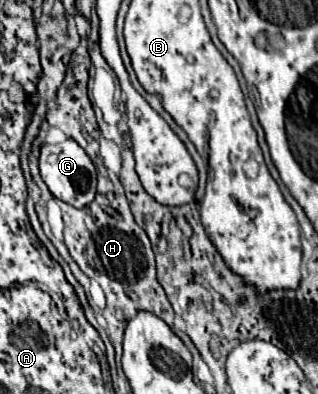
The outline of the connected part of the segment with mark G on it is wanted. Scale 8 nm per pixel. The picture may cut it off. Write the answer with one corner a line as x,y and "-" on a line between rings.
66,138
62,144
42,144
40,146
40,176
46,182
48,190
62,202
68,202
76,208
82,208
90,204
96,196
96,168
84,148
72,140

